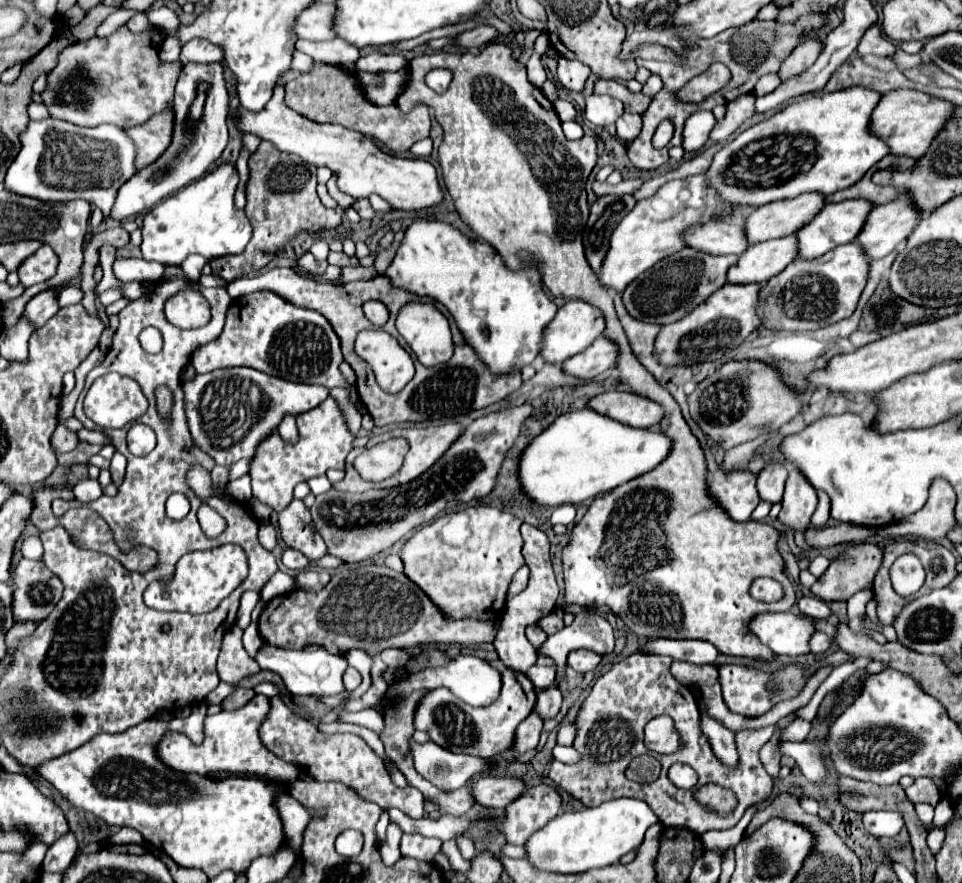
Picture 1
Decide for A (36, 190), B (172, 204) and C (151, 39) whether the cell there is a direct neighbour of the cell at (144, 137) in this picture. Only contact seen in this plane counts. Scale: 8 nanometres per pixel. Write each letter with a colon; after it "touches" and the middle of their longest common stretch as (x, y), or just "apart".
A: touches (134, 147)
B: apart
C: touches (147, 119)

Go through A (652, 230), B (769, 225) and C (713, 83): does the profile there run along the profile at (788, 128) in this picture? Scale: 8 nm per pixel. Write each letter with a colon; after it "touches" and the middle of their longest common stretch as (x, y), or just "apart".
A: touches (709, 187)
B: touches (788, 198)
C: apart

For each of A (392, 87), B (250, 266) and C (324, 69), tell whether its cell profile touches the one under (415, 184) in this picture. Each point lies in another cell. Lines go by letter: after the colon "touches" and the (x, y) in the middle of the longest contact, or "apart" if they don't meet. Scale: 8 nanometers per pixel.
A: apart
B: touches (290, 153)
C: touches (324, 122)

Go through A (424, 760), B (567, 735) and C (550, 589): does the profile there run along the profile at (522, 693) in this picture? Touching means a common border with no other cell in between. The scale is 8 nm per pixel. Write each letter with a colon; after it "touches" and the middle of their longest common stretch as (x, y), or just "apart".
A: touches (459, 752)
B: apart
C: touches (509, 667)

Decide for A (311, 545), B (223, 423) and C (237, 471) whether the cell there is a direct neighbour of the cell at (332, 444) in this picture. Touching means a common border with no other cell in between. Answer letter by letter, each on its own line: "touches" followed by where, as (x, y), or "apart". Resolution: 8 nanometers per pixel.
A: touches (286, 506)
B: touches (261, 439)
C: touches (249, 465)

